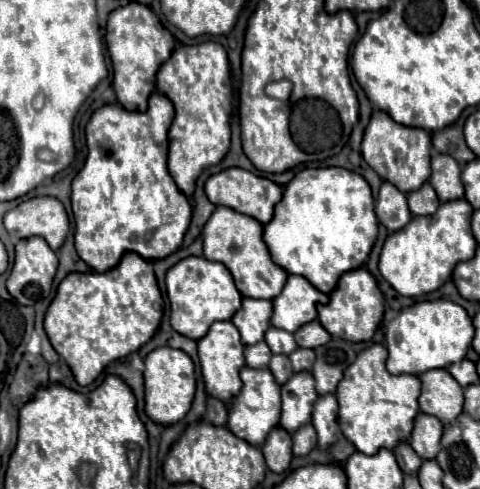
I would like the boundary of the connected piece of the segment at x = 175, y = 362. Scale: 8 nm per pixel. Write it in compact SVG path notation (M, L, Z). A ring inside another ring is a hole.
M157 347L145 357L145 411L147 415L161 423L171 425L185 417L195 395L195 365L191 357L173 347Z

